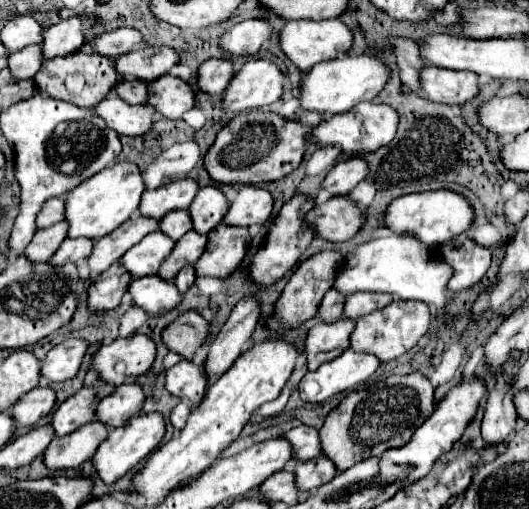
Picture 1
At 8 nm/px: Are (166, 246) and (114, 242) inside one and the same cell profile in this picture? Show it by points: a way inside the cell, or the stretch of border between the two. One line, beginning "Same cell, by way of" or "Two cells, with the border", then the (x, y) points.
Two cells, with the border (119, 262), (119, 259), (133, 245), (141, 241), (143, 237), (159, 230)

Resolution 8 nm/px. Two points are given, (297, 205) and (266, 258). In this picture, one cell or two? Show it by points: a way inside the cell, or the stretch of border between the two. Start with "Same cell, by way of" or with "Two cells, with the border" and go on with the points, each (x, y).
Same cell, by way of (285, 234)

